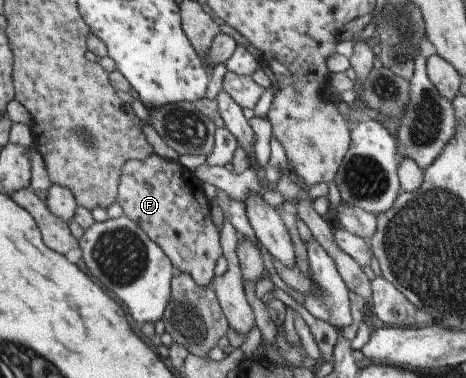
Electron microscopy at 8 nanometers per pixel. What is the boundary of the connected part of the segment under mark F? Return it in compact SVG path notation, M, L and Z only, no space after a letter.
M153 152L144 159L132 159L122 164L115 202L122 207L123 215L134 221L146 233L148 239L162 249L175 271L190 275L194 283L206 287L210 284L214 266L222 256L222 251L219 232L210 220L210 205L202 184L193 172L178 161L164 159Z

